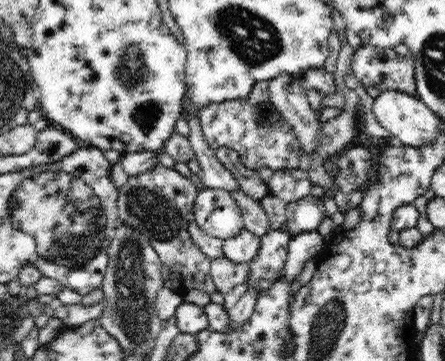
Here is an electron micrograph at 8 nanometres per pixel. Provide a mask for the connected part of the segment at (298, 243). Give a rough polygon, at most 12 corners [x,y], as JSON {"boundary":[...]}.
{"boundary":[[316,230],[290,242],[283,278],[292,282],[324,251]]}

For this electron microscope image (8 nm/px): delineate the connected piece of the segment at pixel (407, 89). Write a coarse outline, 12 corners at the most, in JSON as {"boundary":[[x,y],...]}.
{"boundary":[[362,45],[350,66],[370,98],[416,92],[409,54]]}

